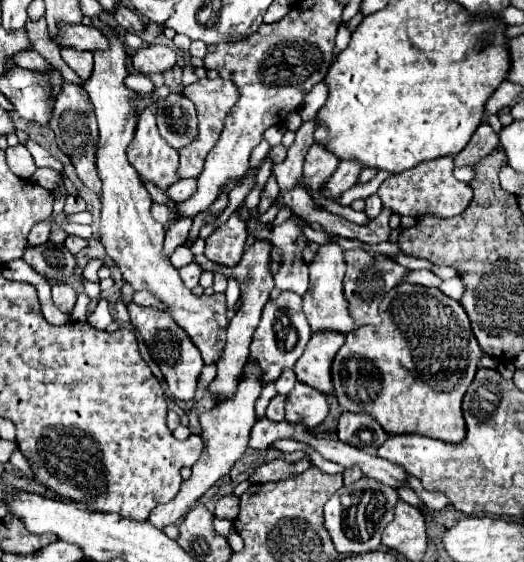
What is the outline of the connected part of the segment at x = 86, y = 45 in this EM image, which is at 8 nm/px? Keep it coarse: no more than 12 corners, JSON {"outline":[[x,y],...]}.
{"outline":[[61,24],[63,46],[103,50],[107,36],[95,26]]}

